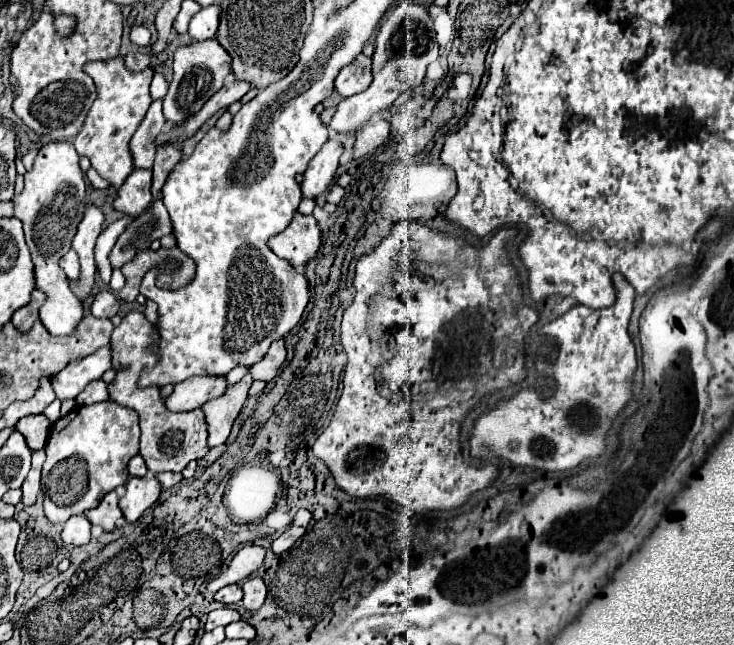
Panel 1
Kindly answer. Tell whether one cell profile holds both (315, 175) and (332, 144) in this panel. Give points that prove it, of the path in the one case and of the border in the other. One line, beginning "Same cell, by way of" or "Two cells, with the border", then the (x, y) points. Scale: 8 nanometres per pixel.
Same cell, by way of (321, 177)

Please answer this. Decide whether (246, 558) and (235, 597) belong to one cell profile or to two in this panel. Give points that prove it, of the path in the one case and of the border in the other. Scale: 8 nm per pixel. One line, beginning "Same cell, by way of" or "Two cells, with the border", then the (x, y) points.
Two cells, with the border (215, 593), (217, 591), (220, 591), (223, 587), (234, 584), (241, 584)

